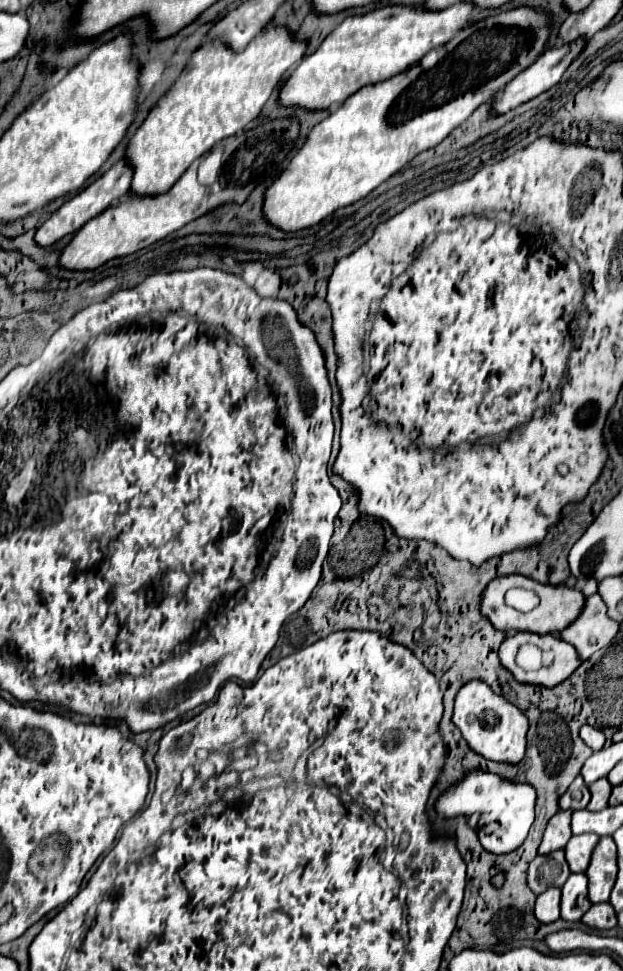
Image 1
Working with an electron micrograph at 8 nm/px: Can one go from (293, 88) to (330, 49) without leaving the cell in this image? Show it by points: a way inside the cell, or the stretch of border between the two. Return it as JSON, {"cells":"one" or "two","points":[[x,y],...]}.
{"cells":"one","points":[[310,65]]}

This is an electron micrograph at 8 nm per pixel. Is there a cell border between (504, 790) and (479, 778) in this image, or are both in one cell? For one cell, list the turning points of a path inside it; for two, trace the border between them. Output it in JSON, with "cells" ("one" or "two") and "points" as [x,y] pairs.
{"cells":"one","points":[[503,792]]}

